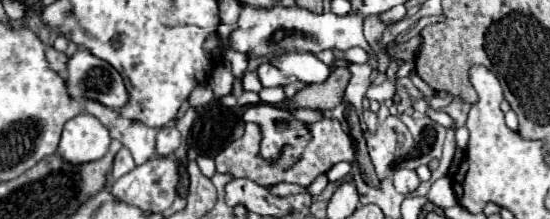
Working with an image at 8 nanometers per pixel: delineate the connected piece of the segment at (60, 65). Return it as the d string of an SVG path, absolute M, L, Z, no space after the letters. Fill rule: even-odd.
M47 47L47 61L49 61L49 65L51 65L53 71L57 71L57 73L65 73L65 71L67 71L69 55L59 53L59 51L55 51L53 47Z

